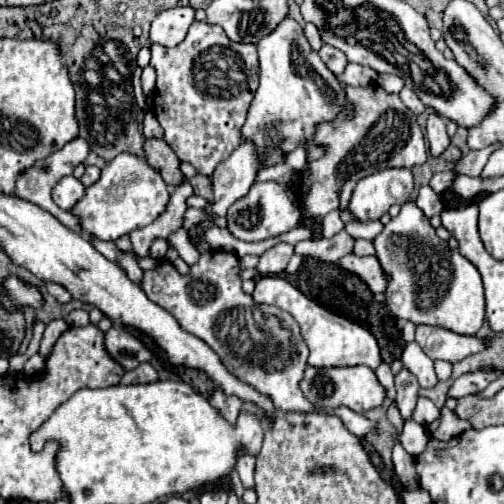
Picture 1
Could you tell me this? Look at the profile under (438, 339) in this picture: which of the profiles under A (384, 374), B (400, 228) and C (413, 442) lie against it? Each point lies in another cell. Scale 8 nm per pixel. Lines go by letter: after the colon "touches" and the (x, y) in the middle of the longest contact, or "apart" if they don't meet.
A: apart
B: touches (447, 328)
C: apart

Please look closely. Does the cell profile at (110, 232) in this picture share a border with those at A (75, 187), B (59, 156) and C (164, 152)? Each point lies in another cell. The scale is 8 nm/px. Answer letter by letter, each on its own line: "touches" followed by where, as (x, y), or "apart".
A: touches (79, 199)
B: touches (78, 221)
C: touches (157, 172)

